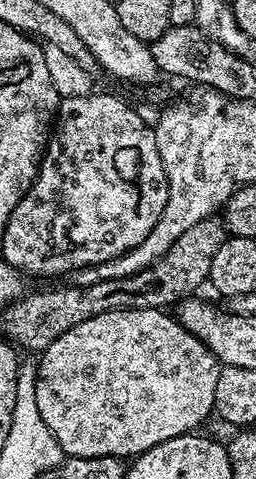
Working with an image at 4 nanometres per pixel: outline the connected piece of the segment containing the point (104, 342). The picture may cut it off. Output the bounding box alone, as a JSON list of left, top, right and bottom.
[36,308,220,458]

